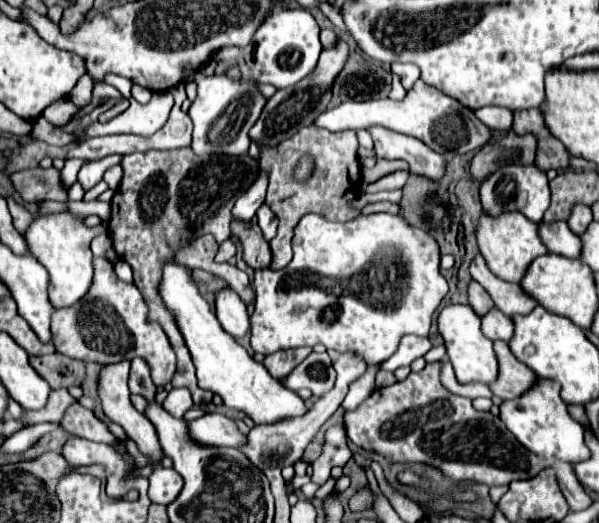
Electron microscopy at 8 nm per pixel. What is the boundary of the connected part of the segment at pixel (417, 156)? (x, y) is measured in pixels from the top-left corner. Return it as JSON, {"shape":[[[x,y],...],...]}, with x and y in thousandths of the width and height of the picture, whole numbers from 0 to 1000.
{"shape":[[[614,243],[631,304],[674,304],[688,331],[735,342],[741,335],[741,304],[691,262],[648,250],[644,243]]]}

